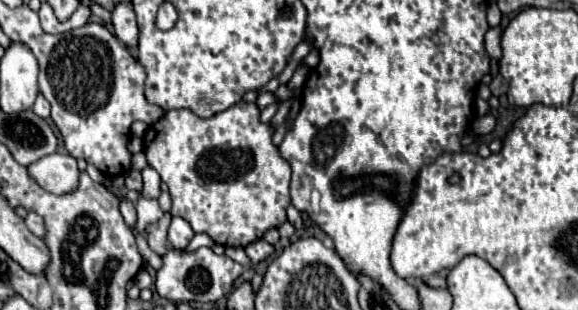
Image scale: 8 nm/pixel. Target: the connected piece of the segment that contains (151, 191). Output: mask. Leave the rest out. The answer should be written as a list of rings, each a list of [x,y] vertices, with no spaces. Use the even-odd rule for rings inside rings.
[[[145,167],[143,171],[143,197],[149,197],[149,199],[157,199],[159,197],[159,185],[161,185],[161,179],[159,179],[159,173],[153,169],[153,167]]]

